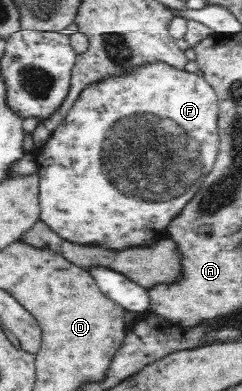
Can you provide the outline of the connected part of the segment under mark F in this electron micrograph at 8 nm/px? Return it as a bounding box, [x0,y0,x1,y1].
[34,62,219,251]

